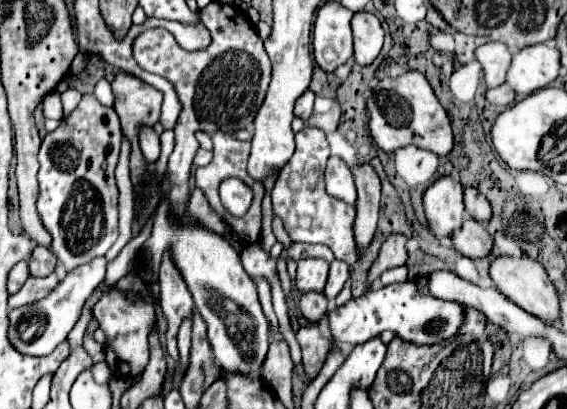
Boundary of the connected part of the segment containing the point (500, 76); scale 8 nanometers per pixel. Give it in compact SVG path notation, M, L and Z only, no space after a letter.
M487 42L481 48L477 48L475 56L483 66L485 82L489 88L497 88L505 84L505 72L509 70L509 60L511 60L511 52L505 44Z

